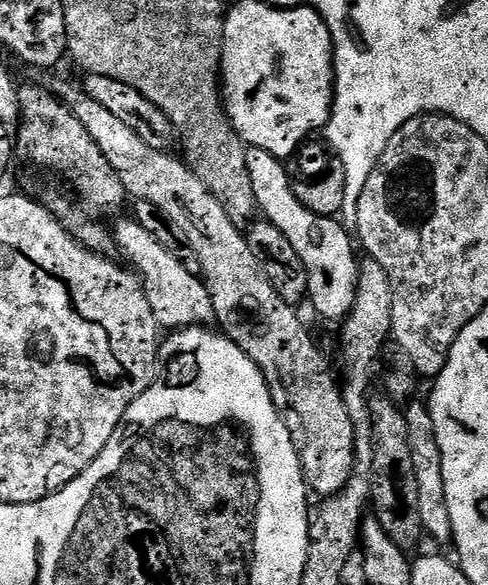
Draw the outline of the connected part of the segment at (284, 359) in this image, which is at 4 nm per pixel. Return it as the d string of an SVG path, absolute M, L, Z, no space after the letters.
M65 79L48 80L49 92L61 100L65 106L70 107L75 117L79 117L79 125L91 133L91 141L99 145L103 157L111 161L111 167L119 177L126 196L130 200L151 201L151 205L165 210L170 219L176 224L187 245L191 245L193 258L199 264L200 274L205 281L205 288L211 293L213 308L217 314L216 322L220 330L228 336L233 343L255 361L255 365L263 373L267 381L267 389L271 393L271 401L275 401L275 409L283 417L287 425L287 433L291 433L291 441L297 450L301 462L301 472L305 478L305 486L314 496L328 497L337 495L347 485L353 472L355 461L355 429L351 425L351 416L347 413L347 405L343 405L343 397L339 386L338 376L333 376L327 360L321 356L317 343L312 339L310 328L304 327L296 317L296 306L283 301L279 293L275 293L275 285L267 281L267 273L263 265L255 257L248 238L243 234L242 228L231 221L231 217L223 209L223 205L199 181L196 173L190 169L189 164L176 159L176 154L159 149L151 149L135 129L130 129L115 113L110 113L104 105L99 105L92 97L87 97L84 86L68 83Z

